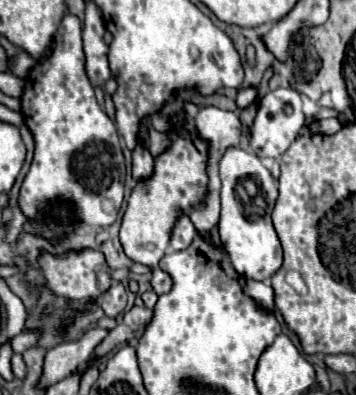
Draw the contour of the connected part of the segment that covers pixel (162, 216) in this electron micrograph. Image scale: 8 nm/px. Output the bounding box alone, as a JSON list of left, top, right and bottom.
[120,124,208,268]

